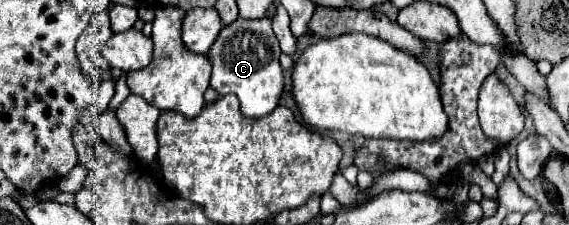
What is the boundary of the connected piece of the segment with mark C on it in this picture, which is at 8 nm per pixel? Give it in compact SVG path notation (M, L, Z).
M237 19L233 25L221 29L217 41L211 45L207 57L211 61L211 81L219 95L233 93L241 101L241 113L251 119L265 117L271 113L281 99L283 93L283 69L279 63L281 47L277 37L273 35L269 19Z

